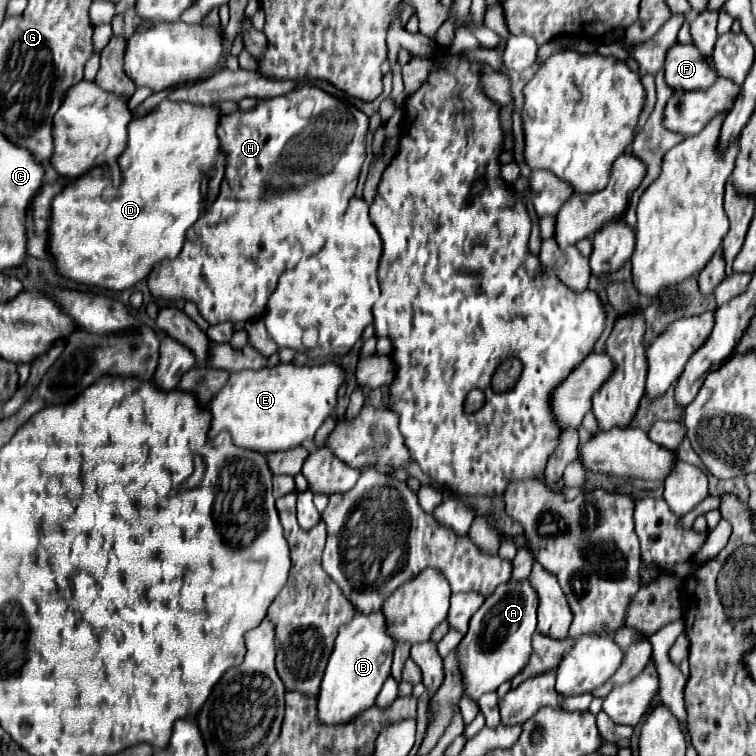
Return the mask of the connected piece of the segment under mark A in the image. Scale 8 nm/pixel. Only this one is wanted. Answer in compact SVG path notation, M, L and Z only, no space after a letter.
M528 580L520 584L506 582L484 600L470 620L470 628L456 648L464 694L480 700L482 694L496 692L502 682L512 680L532 654L532 634L536 630L536 592Z

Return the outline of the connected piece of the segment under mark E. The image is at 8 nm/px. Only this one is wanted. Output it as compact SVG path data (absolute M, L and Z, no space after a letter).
M334 362L320 366L296 366L276 364L260 370L244 370L230 376L228 384L216 394L212 404L212 426L208 436L216 436L220 430L232 432L232 440L242 448L254 448L256 452L290 450L302 444L310 444L316 430L338 406L338 390L346 380L346 370Z

